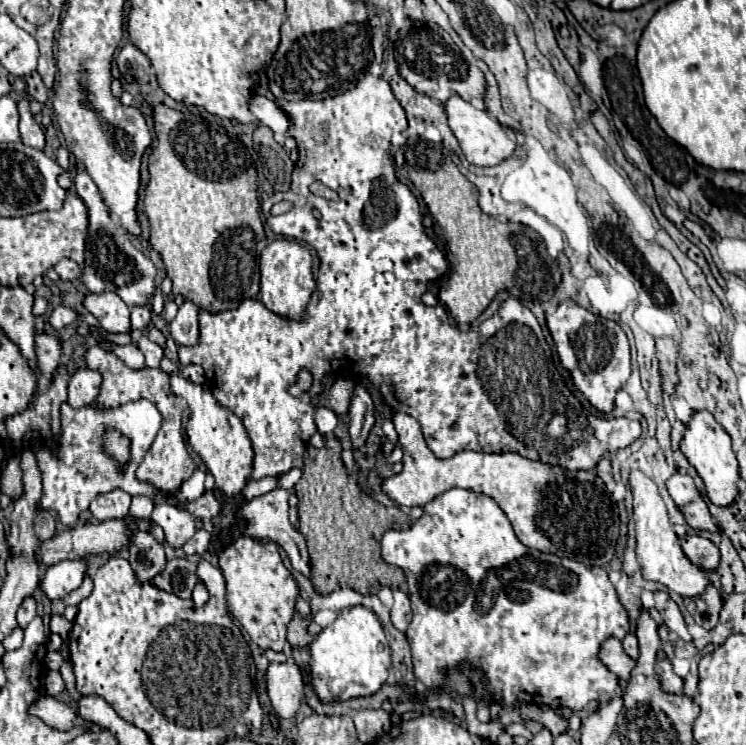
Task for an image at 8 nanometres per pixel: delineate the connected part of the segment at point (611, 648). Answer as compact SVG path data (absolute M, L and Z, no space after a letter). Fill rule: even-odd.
M608 637L602 647L600 647L600 661L622 681L626 681L630 677L630 671L634 669L636 661L630 659L624 651L622 651L622 643L614 637Z

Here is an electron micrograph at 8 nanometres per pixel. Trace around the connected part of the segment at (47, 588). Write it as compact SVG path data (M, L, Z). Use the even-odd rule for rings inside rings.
M62 561L54 567L48 567L46 573L40 579L40 591L52 599L64 599L68 597L68 593L72 593L74 589L80 587L82 579L84 579L84 569L86 569L86 561Z

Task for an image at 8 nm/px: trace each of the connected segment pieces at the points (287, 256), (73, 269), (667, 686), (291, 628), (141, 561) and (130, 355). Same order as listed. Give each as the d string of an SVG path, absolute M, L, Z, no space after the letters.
M276 239L262 251L259 259L260 265L260 291L259 299L276 315L292 321L302 321L306 313L306 305L312 297L312 291L316 287L314 275L312 275L312 255L310 251L296 243L286 239Z
M62 259L60 263L56 263L54 271L60 275L60 279L66 279L66 281L74 281L82 273L80 267L78 267L78 263L74 263L72 259Z
M662 651L656 657L656 673L658 673L658 679L660 679L660 689L664 693L678 695L682 691L682 679L672 671L670 661L664 657Z
M298 597L294 617L288 623L288 643L292 647L306 647L312 641L312 637L306 631L306 627L308 627L310 621L312 621L310 607L308 607L308 603L302 597Z
M136 531L130 543L130 565L136 573L138 583L150 583L164 567L164 547L146 531Z
M100 341L100 347L104 347L106 351L112 351L116 353L128 367L134 367L134 369L142 369L144 367L144 359L142 359L142 353L138 351L136 345L124 345L124 347L112 347L110 343L106 341Z

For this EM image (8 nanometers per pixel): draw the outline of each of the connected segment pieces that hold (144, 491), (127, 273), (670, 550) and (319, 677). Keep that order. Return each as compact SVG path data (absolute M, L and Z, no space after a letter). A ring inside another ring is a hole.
M140 399L134 403L126 403L122 407L116 407L114 411L98 411L92 405L82 409L72 409L68 403L62 405L62 435L60 435L60 451L54 457L52 451L46 445L38 445L38 465L42 469L42 483L44 483L44 495L40 499L40 507L48 511L56 511L60 515L60 521L68 527L72 527L78 521L78 515L88 509L90 499L98 495L100 491L114 491L122 489L130 495L146 495L154 503L178 503L182 499L194 501L204 493L204 479L206 473L202 469L196 469L192 477L174 493L162 495L162 491L154 491L150 483L138 483L134 471L138 463L142 461L142 455L154 441L154 435L158 433L158 427L162 423L162 417L154 403ZM106 431L120 431L130 441L130 461L122 465L112 457L104 453L104 433Z
M78 165L74 187L88 209L88 239L86 239L86 253L84 253L82 283L92 293L104 293L104 291L118 293L128 307L144 305L154 293L156 267L140 249L132 245L130 237L114 223L106 203L102 201L102 195L96 183L90 179L90 175L84 171L82 165Z
M634 469L630 471L630 489L634 495L634 509L632 509L632 519L636 525L636 559L642 569L642 577L648 581L658 581L666 585L670 591L676 591L682 597L696 597L700 595L708 581L708 573L692 565L686 555L680 549L678 537L672 529L672 523L668 519L666 505L658 493L656 483L646 477L642 471Z
M356 605L338 613L336 621L322 629L322 633L308 645L312 689L322 703L348 701L354 697L374 695L386 681L390 669L390 647L378 617Z

